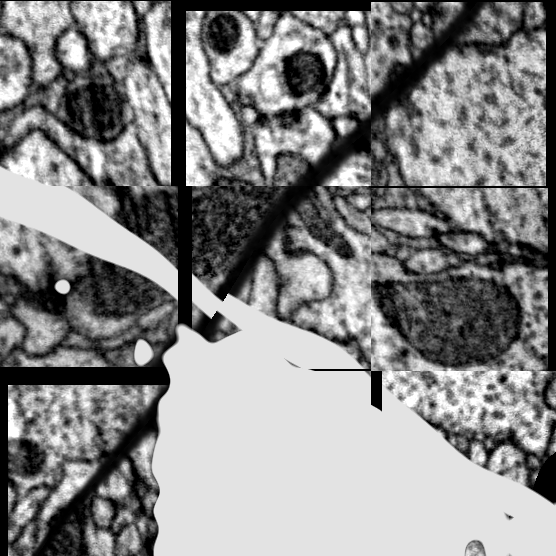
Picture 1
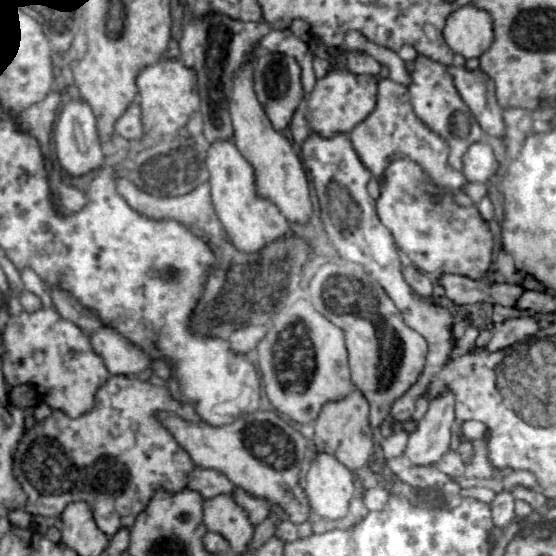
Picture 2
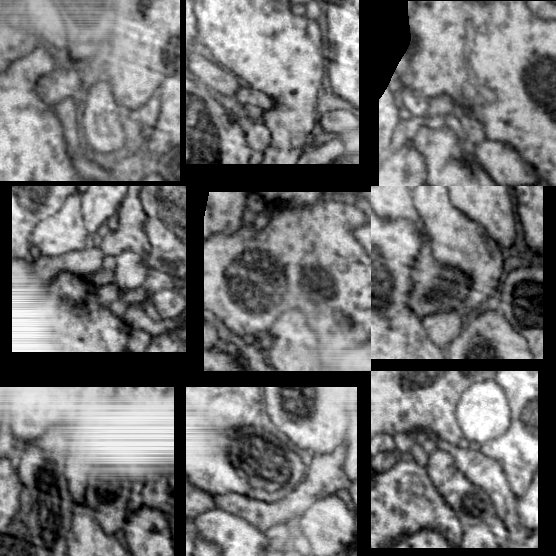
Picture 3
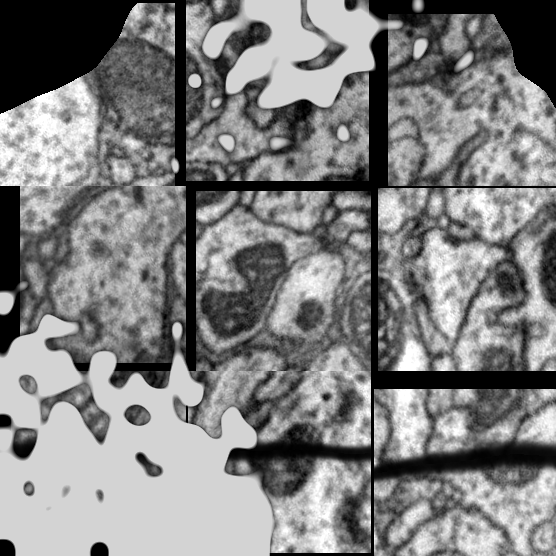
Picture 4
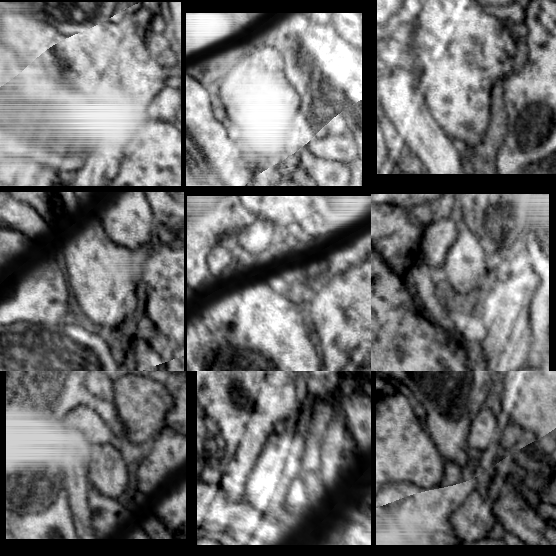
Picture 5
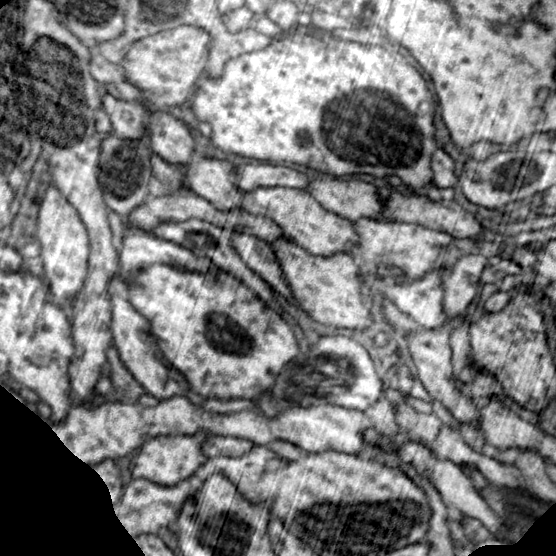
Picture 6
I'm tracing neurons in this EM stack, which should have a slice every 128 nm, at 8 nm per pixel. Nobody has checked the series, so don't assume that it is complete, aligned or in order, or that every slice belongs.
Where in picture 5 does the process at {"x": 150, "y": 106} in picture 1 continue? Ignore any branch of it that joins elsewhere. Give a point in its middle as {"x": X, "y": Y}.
{"x": 100, "y": 271}

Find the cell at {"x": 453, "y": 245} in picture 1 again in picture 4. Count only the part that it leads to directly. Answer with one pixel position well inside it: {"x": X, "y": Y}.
{"x": 123, "y": 171}

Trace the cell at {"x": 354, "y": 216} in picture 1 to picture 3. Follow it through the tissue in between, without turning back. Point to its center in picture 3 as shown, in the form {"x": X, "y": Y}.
{"x": 211, "y": 74}

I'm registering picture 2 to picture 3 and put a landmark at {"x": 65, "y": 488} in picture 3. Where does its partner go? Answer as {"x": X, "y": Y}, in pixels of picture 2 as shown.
{"x": 233, "y": 96}

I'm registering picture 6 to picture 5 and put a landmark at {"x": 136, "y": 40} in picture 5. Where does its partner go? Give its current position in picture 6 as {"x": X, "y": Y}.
{"x": 391, "y": 399}

